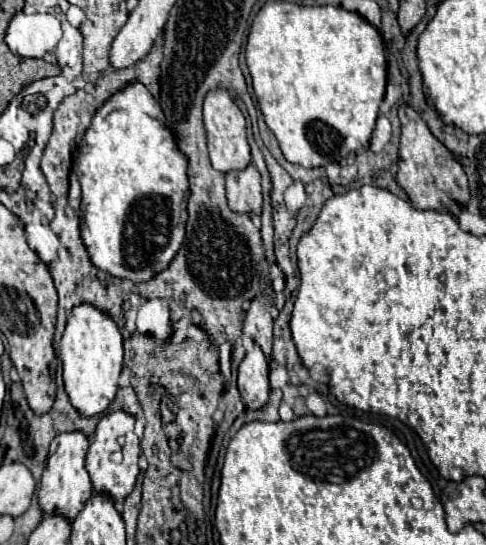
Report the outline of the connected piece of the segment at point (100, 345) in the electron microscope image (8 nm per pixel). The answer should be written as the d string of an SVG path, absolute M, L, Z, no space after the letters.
M80 303L76 305L70 315L68 315L68 323L66 329L62 333L62 343L60 343L60 359L64 365L64 385L66 385L66 393L72 401L72 405L86 417L102 413L114 399L116 389L118 389L118 379L120 379L120 371L122 371L122 333L120 327L116 325L116 321L112 321L112 317L108 317L108 311L96 309L96 305L88 305L88 303Z

